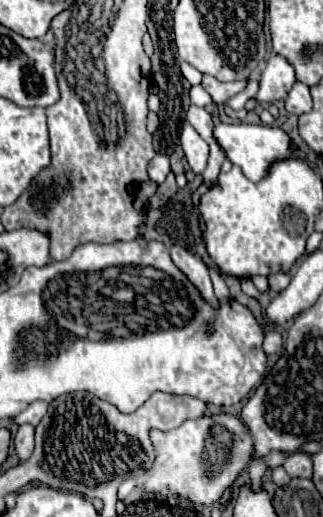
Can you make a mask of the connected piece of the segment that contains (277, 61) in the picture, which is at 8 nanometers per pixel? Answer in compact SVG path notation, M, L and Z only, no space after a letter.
M272 54L266 62L266 68L260 74L260 88L256 94L258 104L274 104L282 102L284 96L288 96L288 88L296 82L294 78L294 66L288 62L288 58Z

